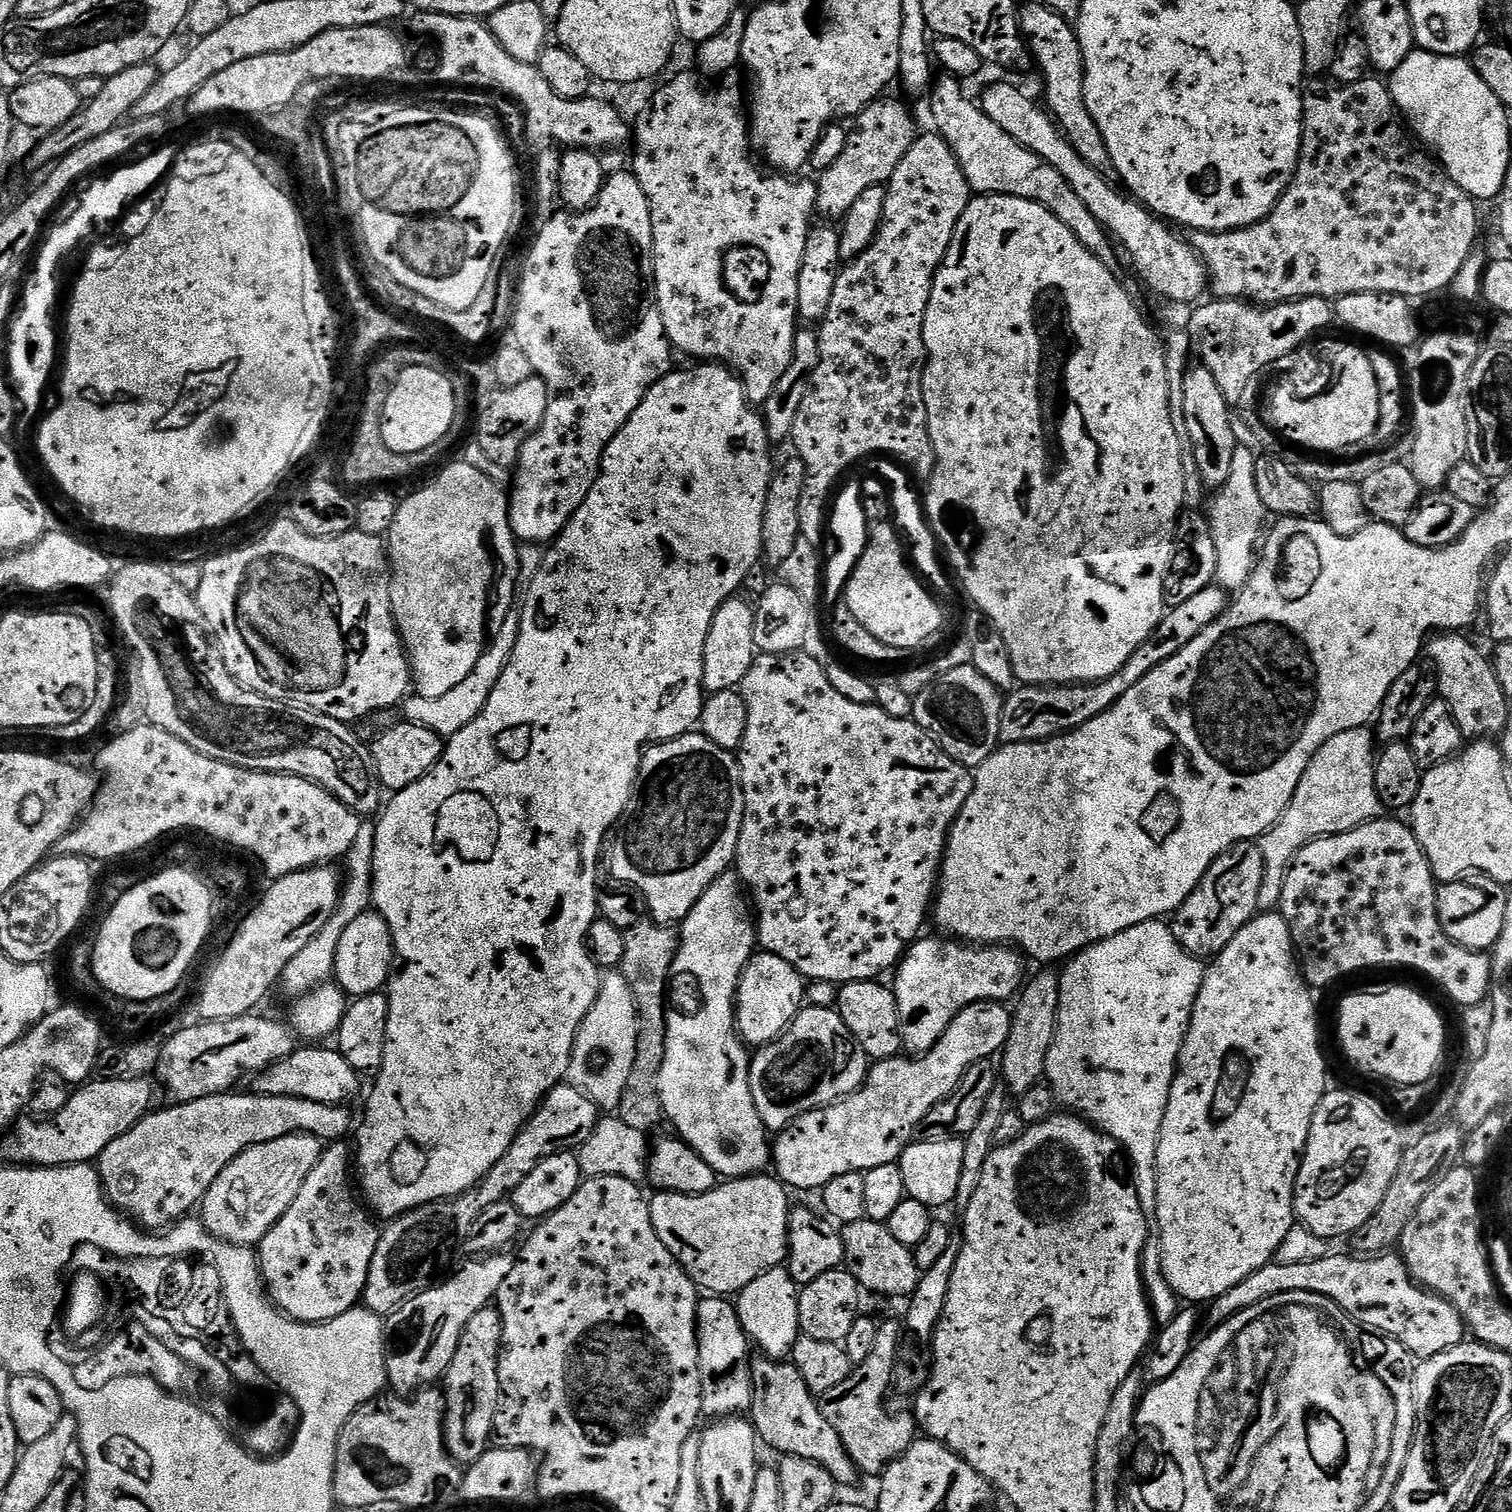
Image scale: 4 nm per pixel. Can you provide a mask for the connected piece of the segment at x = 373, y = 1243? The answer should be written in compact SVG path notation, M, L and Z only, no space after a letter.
M332 1142L325 1147L318 1166L314 1166L306 1182L302 1182L298 1198L294 1198L290 1208L258 1244L260 1274L272 1303L285 1316L301 1320L303 1324L333 1320L361 1303L366 1278L370 1274L370 1262L380 1241L381 1225L375 1224L373 1213L366 1207L354 1183L354 1152L346 1145Z

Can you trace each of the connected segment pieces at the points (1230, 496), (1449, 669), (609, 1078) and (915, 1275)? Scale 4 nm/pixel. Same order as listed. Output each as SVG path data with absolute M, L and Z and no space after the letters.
M1236 447L1234 463L1230 466L1230 478L1215 493L1216 498L1212 505L1206 508L1208 525L1214 534L1214 550L1218 550L1215 583L1232 594L1239 593L1250 578L1258 559L1258 545L1265 531L1266 513L1262 506L1262 497L1258 494L1258 482L1254 482L1256 461L1257 457L1252 456L1250 449Z
M1445 633L1433 637L1426 646L1426 656L1432 660L1435 675L1437 676L1437 693L1441 699L1444 699L1451 713L1454 714L1454 720L1458 728L1463 733L1465 739L1477 740L1494 738L1501 735L1504 726L1507 724L1507 714L1510 711L1510 702L1501 686L1498 685L1496 672L1491 666L1491 661L1472 644L1466 642L1461 633Z
M605 971L598 998L594 1006L590 1006L590 1014L586 1014L574 1042L567 1074L572 1087L585 1092L595 1102L597 1109L619 1109L634 1070L639 1037L640 1015L632 993L632 983L623 971Z
M862 1219L843 1225L844 1264L859 1282L865 1293L877 1292L880 1296L911 1297L920 1281L920 1267L916 1265L913 1249L902 1246L894 1234L890 1234L887 1223Z

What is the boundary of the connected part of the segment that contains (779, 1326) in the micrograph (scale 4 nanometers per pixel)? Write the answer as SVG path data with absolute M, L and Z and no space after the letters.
M787 1267L772 1268L766 1274L754 1278L735 1297L736 1313L742 1322L749 1341L761 1348L768 1358L784 1358L792 1351L796 1339L802 1335L798 1322L798 1298L800 1288L796 1279L788 1273Z

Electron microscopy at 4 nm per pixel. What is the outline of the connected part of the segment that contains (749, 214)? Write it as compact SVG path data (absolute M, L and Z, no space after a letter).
M683 72L681 76L675 76L667 82L669 84L664 84L661 88L659 85L658 91L652 97L651 104L648 105L648 109L646 109L635 121L634 144L636 140L636 156L634 152L634 155L630 160L631 171L634 173L638 183L642 186L642 190L646 194L646 198L652 207L652 233L654 234L652 253L656 259L654 262L654 278L656 279L658 310L662 314L662 326L666 330L668 340L677 353L685 352L688 356L697 356L695 358L697 361L715 362L717 364L723 364L726 368L732 369L744 384L744 393L748 396L749 404L753 406L762 406L770 398L770 394L774 394L774 386L778 386L778 382L782 379L782 374L786 374L786 370L790 366L792 355L794 354L794 342L796 341L796 333L798 331L798 317L796 315L796 311L798 310L798 270L802 270L802 254L806 254L806 238L814 227L812 216L814 217L814 213L816 212L816 185L811 179L809 181L796 180L800 178L793 178L791 175L781 174L775 170L769 170L767 167L762 166L757 153L754 151L754 145L750 135L750 116L746 111L745 93L743 96L736 88L707 88L707 86L703 84L705 81L701 79L699 75L693 74L692 72Z

